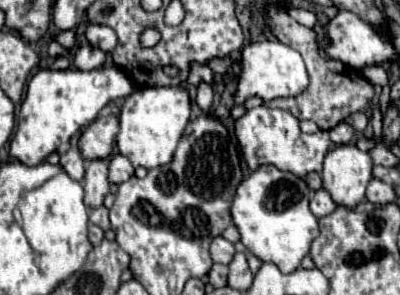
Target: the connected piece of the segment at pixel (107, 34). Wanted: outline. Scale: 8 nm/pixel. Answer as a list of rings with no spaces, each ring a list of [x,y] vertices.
[[[88,24],[86,38],[92,46],[98,46],[102,52],[112,52],[114,46],[118,44],[114,30],[108,26],[98,26],[98,24]]]

